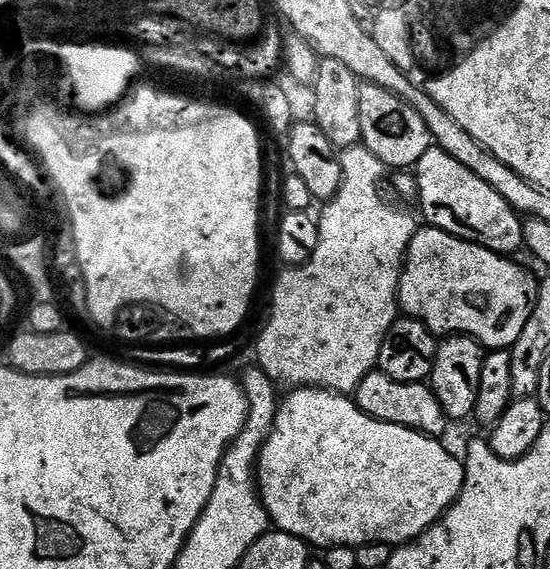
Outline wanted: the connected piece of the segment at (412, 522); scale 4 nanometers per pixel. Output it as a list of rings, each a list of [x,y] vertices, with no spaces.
[[[293,387],[288,397],[279,401],[276,410],[276,425],[272,433],[264,439],[264,445],[260,451],[260,459],[256,462],[256,479],[260,490],[260,501],[268,511],[269,521],[279,531],[286,534],[294,534],[305,540],[309,546],[318,546],[317,549],[333,548],[334,546],[350,546],[359,548],[361,544],[370,542],[382,542],[399,546],[411,544],[412,541],[422,535],[430,526],[434,526],[444,517],[444,511],[451,506],[460,496],[464,488],[464,466],[461,457],[451,456],[446,449],[440,445],[439,439],[426,436],[422,432],[416,432],[413,428],[398,426],[381,420],[371,420],[364,413],[351,395],[339,392],[329,392],[327,388]]]

